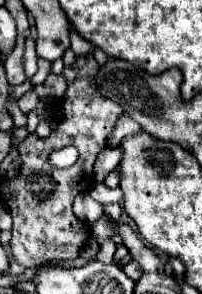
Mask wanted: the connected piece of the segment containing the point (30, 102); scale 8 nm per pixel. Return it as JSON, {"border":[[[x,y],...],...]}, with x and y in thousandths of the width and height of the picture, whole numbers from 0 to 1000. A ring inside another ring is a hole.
{"border":[[[134,310],[134,316],[94,337],[94,371],[104,371],[114,384],[144,384],[144,378],[173,371],[183,350],[193,350],[193,323],[183,323],[173,310]]]}

